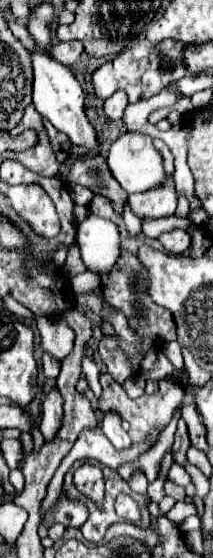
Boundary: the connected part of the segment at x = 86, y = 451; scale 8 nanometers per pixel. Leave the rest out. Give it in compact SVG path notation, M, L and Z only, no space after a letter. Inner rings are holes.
M87 427L87 431L79 433L79 439L75 441L73 449L69 451L69 455L61 461L59 469L55 471L55 475L53 475L53 479L49 483L49 489L47 489L47 497L45 497L43 507L41 507L41 515L43 515L45 507L51 505L51 501L55 501L59 497L61 487L63 487L63 477L65 477L65 473L69 471L69 467L75 461L93 459L93 461L99 461L99 463L111 467L111 469L117 469L119 465L137 459L149 447L151 447L151 443L143 441L143 443L137 443L137 445L125 449L123 453L119 453L119 451L115 451L115 447L111 447L109 439L103 435L103 431L99 431L99 427Z

